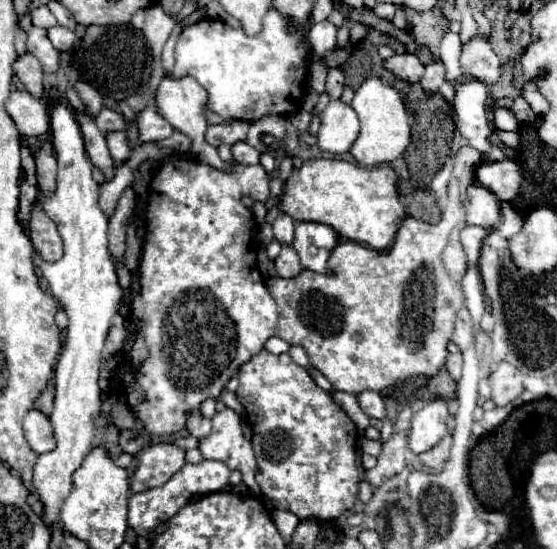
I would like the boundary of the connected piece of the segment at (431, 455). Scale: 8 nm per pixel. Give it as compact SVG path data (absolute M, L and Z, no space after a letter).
M446 435L438 445L434 445L434 449L426 451L420 455L420 461L424 467L428 469L440 469L446 461L448 461L448 453L450 453L450 441L452 437Z

